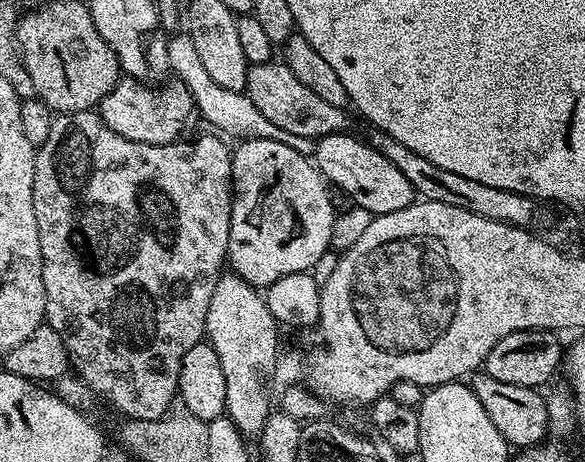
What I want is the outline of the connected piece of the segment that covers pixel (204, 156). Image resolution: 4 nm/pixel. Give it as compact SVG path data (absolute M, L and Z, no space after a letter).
M90 110L90 111L87 111L87 112L67 112L67 113L64 113L64 114L61 114L61 115L58 115L58 116L57 116L57 117L56 117L56 119L54 119L54 121L53 121L53 125L52 125L52 126L51 126L51 134L47 134L47 142L43 142L43 143L42 143L42 144L41 144L41 145L40 145L40 146L39 146L39 147L38 147L38 148L37 148L37 161L36 161L36 162L35 162L35 186L34 186L34 187L33 187L33 205L34 205L34 206L35 206L35 222L36 222L36 223L37 223L37 225L38 225L38 226L39 226L39 246L40 246L40 247L41 247L41 261L42 261L42 262L43 262L43 290L44 290L44 291L45 291L45 324L46 324L46 325L48 325L48 327L50 327L50 328L53 328L53 329L54 329L54 330L55 330L55 334L59 334L59 338L63 338L63 346L64 346L64 347L65 347L65 349L67 349L67 351L68 351L68 352L69 352L69 362L70 362L70 365L71 365L71 368L72 368L72 371L73 371L73 372L74 372L74 373L76 373L76 375L78 375L78 376L80 376L80 378L81 378L81 380L82 380L82 381L83 381L83 382L84 382L84 383L85 383L85 385L87 385L87 387L89 387L89 389L91 389L91 390L92 390L92 391L93 391L93 394L94 394L94 397L97 397L97 398L100 398L100 399L101 399L101 396L102 396L102 398L103 398L103 399L105 399L105 400L106 400L106 402L107 402L107 403L109 403L109 404L110 404L110 406L111 406L111 407L113 407L113 408L114 408L114 410L115 410L115 411L117 411L117 412L118 412L118 414L119 414L119 415L121 415L121 416L125 416L125 417L121 417L121 418L128 418L128 419L129 419L129 420L154 420L154 419L155 419L155 418L159 418L159 417L160 417L160 416L164 416L164 415L166 415L166 413L168 413L168 412L169 412L169 411L170 411L170 409L172 409L172 408L173 408L173 407L174 407L174 404L175 404L175 401L176 401L176 400L177 400L177 399L178 399L178 394L177 394L177 387L178 387L178 386L179 386L179 370L180 370L180 369L181 369L181 363L182 363L182 362L183 362L183 354L187 354L187 350L191 350L191 346L195 346L195 345L196 345L196 344L199 344L199 343L202 343L202 340L203 340L203 337L204 337L204 336L205 336L205 323L206 323L206 322L207 322L207 306L211 306L211 294L212 294L212 293L213 293L213 291L214 291L214 290L215 290L215 286L216 286L216 285L217 285L217 277L218 277L218 276L220 276L220 275L222 275L222 272L223 272L223 268L221 268L221 263L222 263L222 266L223 266L223 265L224 265L224 264L225 264L225 263L226 263L226 260L227 260L227 257L226 257L226 252L227 252L227 250L228 250L228 232L229 232L229 223L230 223L230 222L231 222L231 216L232 216L232 202L233 202L233 193L232 193L232 191L231 191L231 183L230 183L230 180L231 180L231 178L232 178L232 155L231 155L231 148L230 148L230 146L229 146L229 147L228 147L228 146L227 146L227 145L225 145L225 144L224 144L224 142L225 142L225 143L226 143L226 141L225 141L225 140L224 140L224 139L222 139L222 137L221 137L221 136L220 136L220 135L217 135L217 134L211 134L211 135L213 135L213 136L201 136L201 137L199 137L199 138L198 138L198 140L197 140L197 141L195 141L195 142L194 142L194 144L185 144L185 143L186 143L186 142L174 142L174 143L171 143L171 144L144 144L144 143L143 143L143 142L131 142L131 141L130 141L130 140L128 140L128 139L127 139L127 138L123 138L123 137L122 137L122 136L120 136L120 135L119 135L119 134L115 134L115 130L111 130L111 126L107 126L107 125L106 125L106 124L105 124L105 123L104 123L104 122L103 122L103 118L102 118L102 117L101 117L101 116L100 116L100 114L98 114L98 113L97 113L97 112L96 112L96 111L93 111L93 110Z

